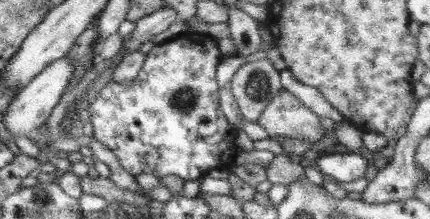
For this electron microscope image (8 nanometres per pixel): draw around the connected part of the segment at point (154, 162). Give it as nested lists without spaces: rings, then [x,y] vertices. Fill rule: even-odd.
[[[185,32],[154,45],[145,55],[142,70],[134,80],[122,83],[110,80],[90,104],[85,118],[90,118],[93,138],[112,150],[122,169],[132,176],[142,173],[158,178],[175,175],[186,182],[206,176],[211,169],[232,166],[238,152],[235,142],[238,130],[228,123],[219,105],[216,83],[216,66],[222,59],[219,41],[204,34]],[[208,122],[214,123],[216,132],[212,136],[200,138],[198,127]]]

